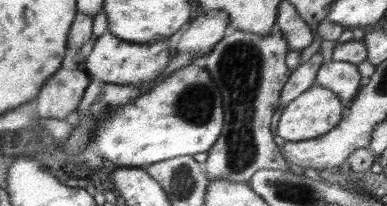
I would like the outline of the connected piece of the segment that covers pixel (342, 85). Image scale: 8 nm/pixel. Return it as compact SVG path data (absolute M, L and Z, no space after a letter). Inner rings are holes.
M334 61L323 64L318 71L315 85L332 91L343 106L341 119L347 117L350 104L361 91L362 75L358 72L355 64L347 61Z

